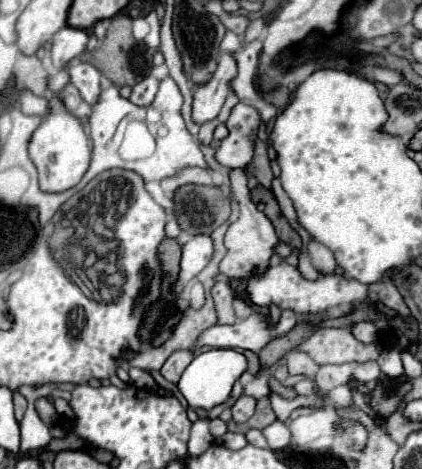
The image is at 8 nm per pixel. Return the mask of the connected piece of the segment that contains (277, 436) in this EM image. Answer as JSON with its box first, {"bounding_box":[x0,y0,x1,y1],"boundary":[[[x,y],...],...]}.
{"bounding_box":[263,421,291,451],"boundary":[[[275,421],[273,425],[269,425],[267,429],[263,429],[263,435],[267,437],[267,443],[273,451],[283,451],[283,449],[289,449],[291,447],[291,433],[287,429],[285,423],[281,421]]]}

